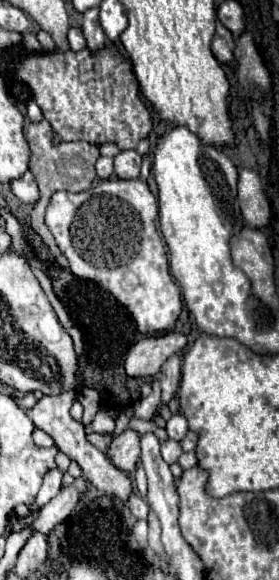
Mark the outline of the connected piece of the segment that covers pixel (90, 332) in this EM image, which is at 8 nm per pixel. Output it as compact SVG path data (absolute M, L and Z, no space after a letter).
M44 262L48 266L48 276L52 280L54 294L64 304L72 322L80 328L84 340L84 354L78 358L78 388L94 388L100 394L100 406L104 410L122 412L130 408L138 394L130 392L128 376L124 374L124 358L132 344L138 342L138 332L132 316L122 308L110 292L90 280L82 280L68 270L62 270L56 262Z

